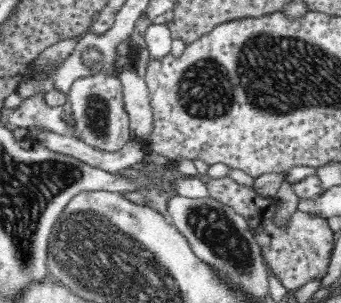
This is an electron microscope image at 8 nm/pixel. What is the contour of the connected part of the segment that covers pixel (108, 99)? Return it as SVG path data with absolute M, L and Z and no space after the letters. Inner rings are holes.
M130 36L120 40L115 45L116 65L109 70L102 70L95 74L88 74L76 78L69 93L72 108L72 118L75 131L80 140L104 151L115 152L121 150L130 142L129 115L125 110L123 87L120 79L121 72L131 65L134 52L131 50Z

